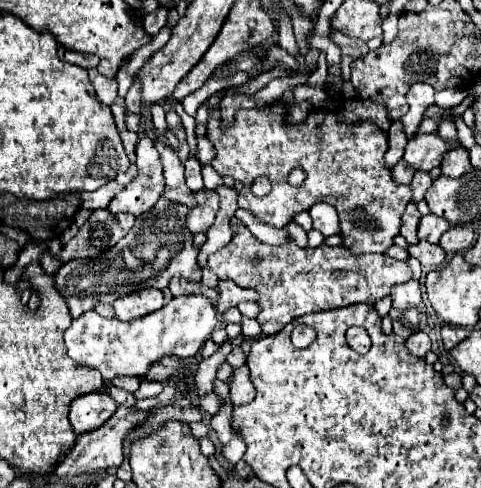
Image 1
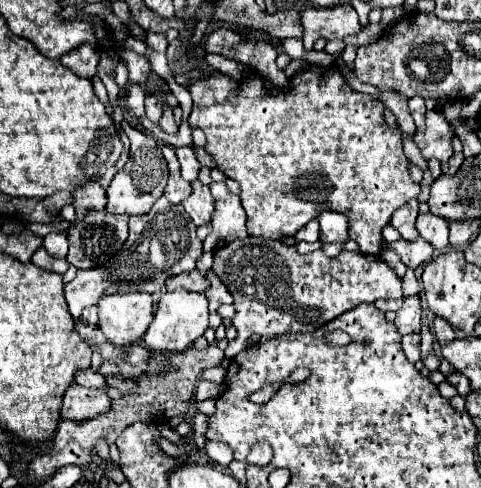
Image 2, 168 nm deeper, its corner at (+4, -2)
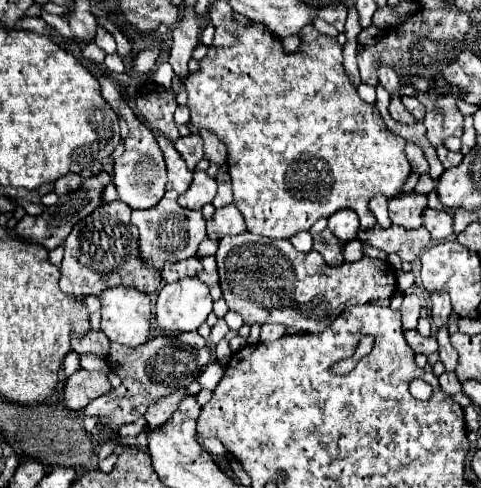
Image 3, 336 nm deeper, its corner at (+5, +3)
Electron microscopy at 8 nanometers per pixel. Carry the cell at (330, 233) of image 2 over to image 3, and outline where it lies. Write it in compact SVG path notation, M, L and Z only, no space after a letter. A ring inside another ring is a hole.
M339 209L329 217L329 229L341 241L353 241L359 231L359 217L351 209Z

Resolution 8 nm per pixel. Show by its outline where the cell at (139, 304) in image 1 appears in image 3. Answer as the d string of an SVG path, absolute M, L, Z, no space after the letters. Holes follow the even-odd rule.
M113 287L99 295L101 307L101 331L109 341L117 341L127 347L139 347L147 343L151 329L151 301L149 295L131 287Z

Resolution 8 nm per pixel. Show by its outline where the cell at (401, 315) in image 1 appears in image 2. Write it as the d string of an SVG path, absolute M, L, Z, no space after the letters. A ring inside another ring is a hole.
M406 296L402 308L396 312L396 320L394 326L396 330L404 336L404 334L412 334L412 332L420 332L420 296Z

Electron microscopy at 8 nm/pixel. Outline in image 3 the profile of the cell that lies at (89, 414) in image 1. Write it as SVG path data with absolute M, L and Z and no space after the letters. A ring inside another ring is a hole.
M79 369L65 383L65 403L69 409L77 411L109 391L111 391L111 383L107 379L107 373Z

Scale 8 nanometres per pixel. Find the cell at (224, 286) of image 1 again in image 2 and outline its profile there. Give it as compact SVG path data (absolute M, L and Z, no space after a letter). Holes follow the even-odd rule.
M212 270L206 274L206 278L210 282L210 288L204 294L210 302L210 312L214 314L222 304L232 304L232 294L228 292L228 288L224 288L222 280L218 280L218 276Z

